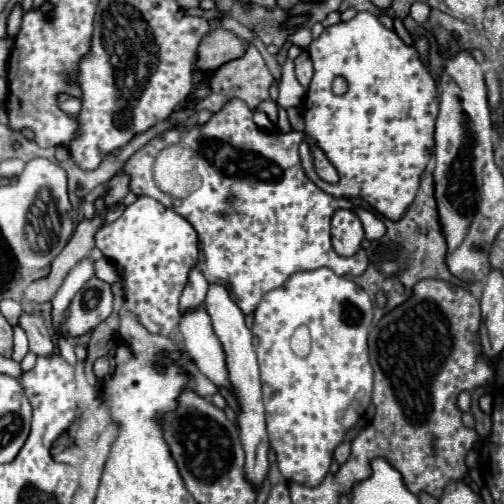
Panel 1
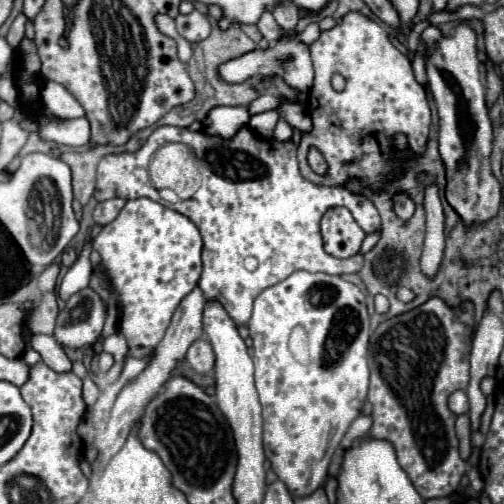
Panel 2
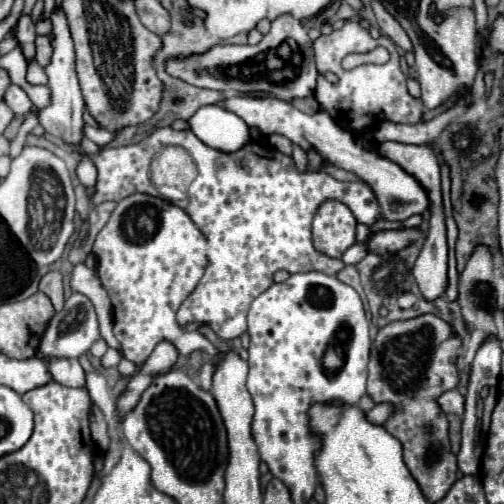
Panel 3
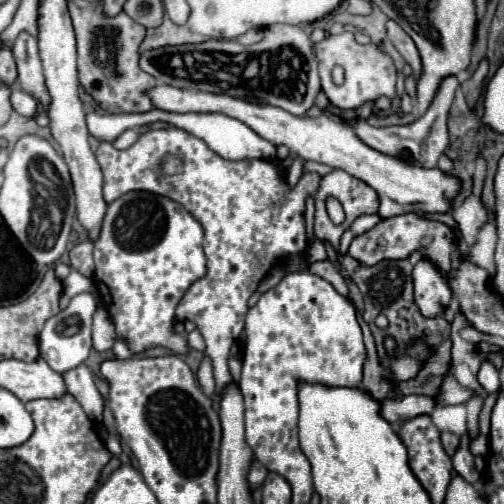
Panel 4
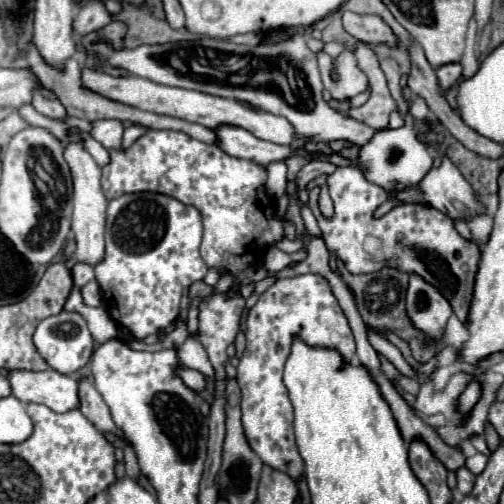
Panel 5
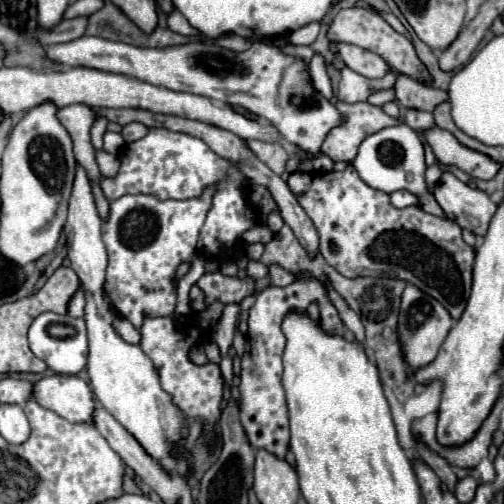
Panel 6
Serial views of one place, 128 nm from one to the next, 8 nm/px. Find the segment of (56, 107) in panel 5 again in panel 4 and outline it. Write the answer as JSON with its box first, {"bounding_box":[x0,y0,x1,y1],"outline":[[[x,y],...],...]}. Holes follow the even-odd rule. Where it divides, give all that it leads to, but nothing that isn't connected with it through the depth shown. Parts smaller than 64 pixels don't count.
{"bounding_box":[12,32,50,110],"outline":[[[20,32],[12,46],[12,54],[14,54],[16,66],[18,66],[18,80],[16,80],[18,86],[24,92],[32,94],[48,110],[50,96],[48,96],[48,90],[44,84],[42,62],[38,56],[38,40],[28,32]]]}

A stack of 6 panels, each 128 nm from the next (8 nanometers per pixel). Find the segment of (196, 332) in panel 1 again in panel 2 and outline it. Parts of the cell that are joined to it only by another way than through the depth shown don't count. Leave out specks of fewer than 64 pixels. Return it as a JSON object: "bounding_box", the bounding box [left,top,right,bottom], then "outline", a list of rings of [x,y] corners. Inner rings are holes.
{"bounding_box":[186,338,216,374],"outline":[[[198,338],[192,342],[192,346],[186,352],[186,362],[190,368],[194,368],[200,374],[210,374],[216,362],[216,356],[212,352],[212,344],[204,338]]]}

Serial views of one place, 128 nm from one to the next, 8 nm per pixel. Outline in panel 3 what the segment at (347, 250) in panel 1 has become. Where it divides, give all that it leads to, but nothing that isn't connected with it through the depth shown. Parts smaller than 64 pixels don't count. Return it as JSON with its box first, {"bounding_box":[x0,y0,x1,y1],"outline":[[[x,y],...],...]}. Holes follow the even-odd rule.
{"bounding_box":[314,202,356,258],"outline":[[[324,202],[314,216],[314,248],[330,258],[342,254],[356,244],[356,218],[342,202]]]}

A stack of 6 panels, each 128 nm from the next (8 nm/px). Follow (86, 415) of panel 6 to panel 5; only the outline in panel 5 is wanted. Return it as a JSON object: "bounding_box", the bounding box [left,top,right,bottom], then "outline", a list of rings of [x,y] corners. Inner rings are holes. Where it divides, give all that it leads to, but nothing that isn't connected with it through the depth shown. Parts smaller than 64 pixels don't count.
{"bounding_box":[8,368,80,412],"outline":[[[52,368],[40,372],[8,370],[8,382],[12,394],[24,404],[38,402],[54,412],[68,412],[80,406],[78,382]]]}

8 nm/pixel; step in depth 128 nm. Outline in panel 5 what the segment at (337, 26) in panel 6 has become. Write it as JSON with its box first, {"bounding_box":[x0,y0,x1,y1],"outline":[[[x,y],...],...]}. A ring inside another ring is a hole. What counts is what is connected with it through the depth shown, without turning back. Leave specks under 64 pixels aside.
{"bounding_box":[344,12,396,44],"outline":[[[344,12],[344,28],[354,38],[364,42],[396,44],[396,36],[388,28],[388,24],[378,16],[360,16],[354,12]]]}

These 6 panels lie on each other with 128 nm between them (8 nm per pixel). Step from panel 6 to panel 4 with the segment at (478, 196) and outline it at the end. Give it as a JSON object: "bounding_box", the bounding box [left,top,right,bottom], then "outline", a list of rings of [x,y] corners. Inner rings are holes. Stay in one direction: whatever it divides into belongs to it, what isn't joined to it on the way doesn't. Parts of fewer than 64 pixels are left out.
{"bounding_box":[150,86,458,218],"outline":[[[156,86],[150,90],[150,98],[156,108],[166,112],[220,112],[244,122],[258,136],[270,140],[272,144],[286,144],[292,154],[300,154],[306,160],[322,162],[332,168],[346,170],[350,176],[362,180],[376,190],[380,198],[378,216],[392,218],[408,212],[448,212],[450,198],[458,194],[458,180],[450,174],[444,174],[438,168],[420,168],[416,164],[406,164],[398,158],[386,156],[370,146],[366,146],[348,124],[334,122],[326,114],[318,118],[292,116],[290,112],[276,108],[272,104],[250,104],[248,100],[210,94],[210,92],[188,92],[172,86]]]}

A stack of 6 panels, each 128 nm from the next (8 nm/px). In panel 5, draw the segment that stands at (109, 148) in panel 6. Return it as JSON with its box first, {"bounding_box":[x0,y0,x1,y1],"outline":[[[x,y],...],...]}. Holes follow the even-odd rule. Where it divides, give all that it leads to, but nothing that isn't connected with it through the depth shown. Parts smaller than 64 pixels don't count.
{"bounding_box":[90,120,124,148],"outline":[[[94,120],[90,134],[104,148],[120,148],[120,138],[124,134],[124,122],[120,122],[120,120]]]}

